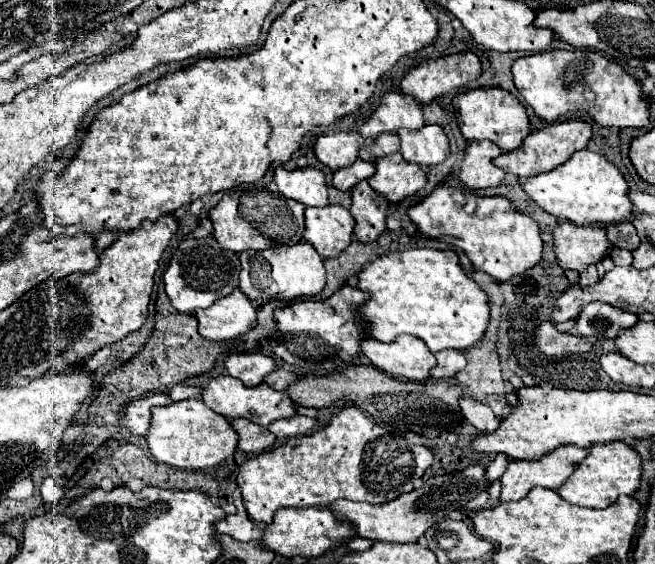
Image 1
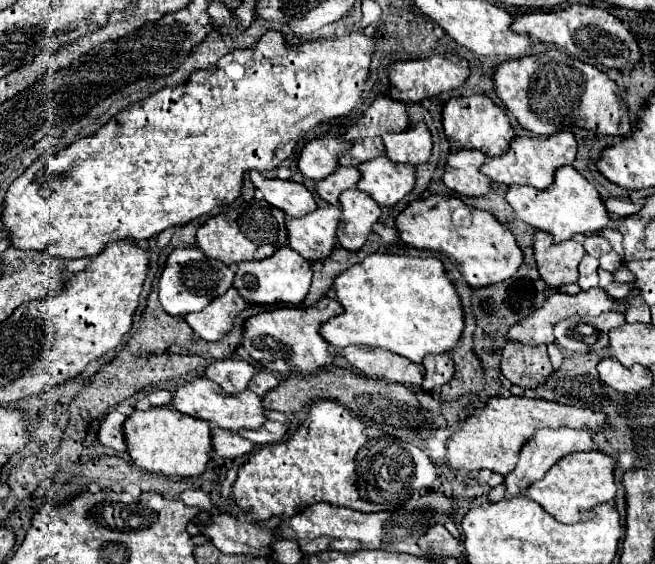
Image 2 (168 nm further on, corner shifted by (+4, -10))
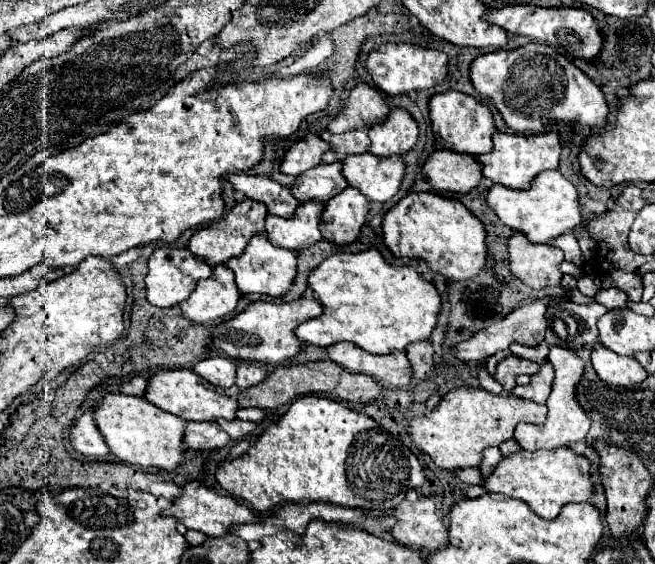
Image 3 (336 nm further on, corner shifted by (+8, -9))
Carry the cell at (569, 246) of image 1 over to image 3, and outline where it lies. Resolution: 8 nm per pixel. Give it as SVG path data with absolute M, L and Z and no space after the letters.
M514 233L514 237L508 241L510 251L510 269L532 289L544 289L544 287L556 287L560 285L564 273L560 271L560 263L564 261L564 253L558 247L552 245L536 245L530 243L524 233Z

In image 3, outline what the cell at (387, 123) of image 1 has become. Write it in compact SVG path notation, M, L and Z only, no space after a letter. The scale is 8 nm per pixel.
M356 85L350 93L342 113L328 125L330 133L346 133L354 129L370 129L372 125L384 121L390 107L384 95L370 85Z

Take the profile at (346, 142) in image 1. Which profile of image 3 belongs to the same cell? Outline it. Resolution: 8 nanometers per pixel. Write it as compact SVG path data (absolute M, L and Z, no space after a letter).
M306 135L306 139L302 139L294 147L290 147L290 151L282 159L280 169L286 175L298 177L304 171L320 165L320 159L328 149L330 149L330 143L326 143L318 135Z

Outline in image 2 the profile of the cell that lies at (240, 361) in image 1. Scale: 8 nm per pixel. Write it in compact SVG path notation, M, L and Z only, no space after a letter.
M216 360L206 368L206 378L214 380L228 394L238 394L246 390L254 374L256 368L242 360Z

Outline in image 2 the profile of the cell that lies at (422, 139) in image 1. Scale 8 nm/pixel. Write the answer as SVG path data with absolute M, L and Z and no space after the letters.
M408 124L408 130L398 134L384 134L386 156L398 164L424 164L432 152L432 136L426 124Z

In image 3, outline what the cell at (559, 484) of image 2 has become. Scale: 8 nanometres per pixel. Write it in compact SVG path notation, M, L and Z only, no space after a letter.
M540 449L536 453L518 451L512 457L504 457L494 473L484 483L486 491L502 493L520 499L530 505L530 509L544 517L556 519L560 509L568 503L584 503L594 495L594 483L590 475L590 459L576 455L572 449Z

